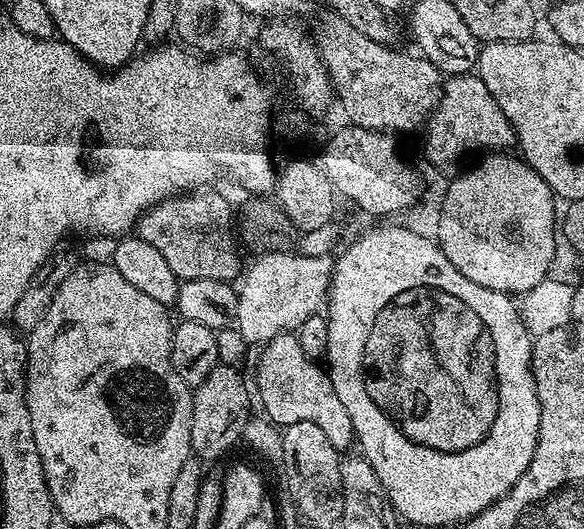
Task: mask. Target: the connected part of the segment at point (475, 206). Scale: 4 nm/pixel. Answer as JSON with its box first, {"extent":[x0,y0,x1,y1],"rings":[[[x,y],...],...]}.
{"extent":[437,152,557,296],"rings":[[[491,152],[476,164],[472,170],[464,169],[458,176],[452,177],[451,182],[447,186],[447,191],[443,194],[443,211],[439,214],[439,235],[437,241],[439,247],[445,252],[445,256],[449,256],[449,264],[453,264],[453,268],[457,268],[457,272],[461,272],[461,276],[469,276],[469,280],[473,280],[473,284],[481,284],[481,288],[493,288],[497,292],[505,292],[512,296],[522,296],[533,288],[537,288],[537,284],[541,284],[552,273],[551,265],[555,262],[555,238],[557,242],[557,210],[555,214],[555,202],[557,196],[549,188],[549,184],[545,184],[542,176],[534,170],[529,163],[523,161],[522,157],[515,156],[510,158],[507,152]]]}

